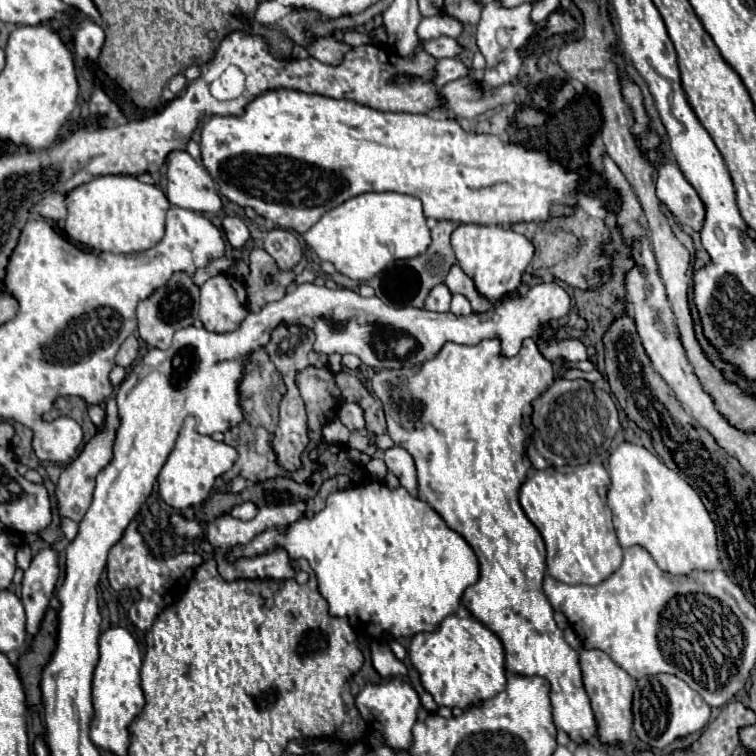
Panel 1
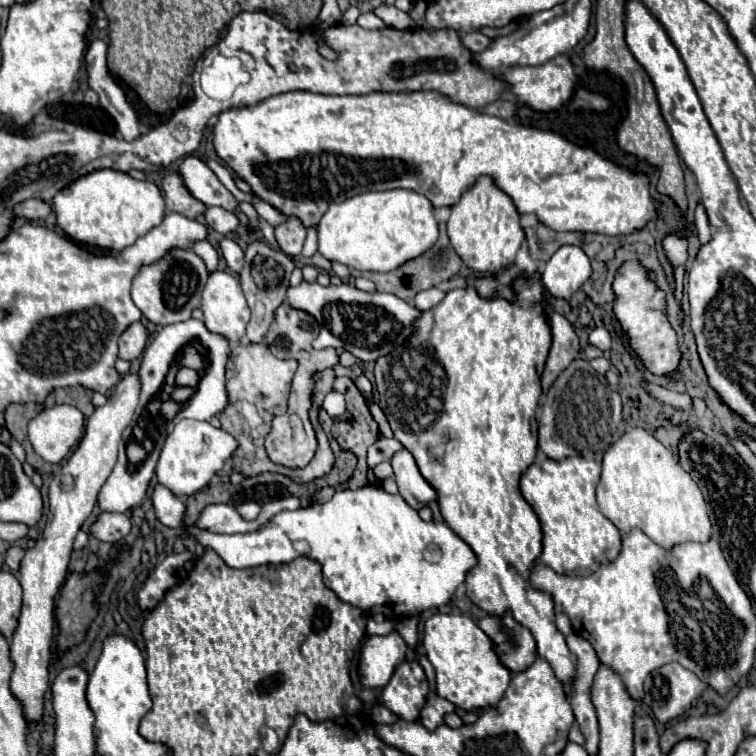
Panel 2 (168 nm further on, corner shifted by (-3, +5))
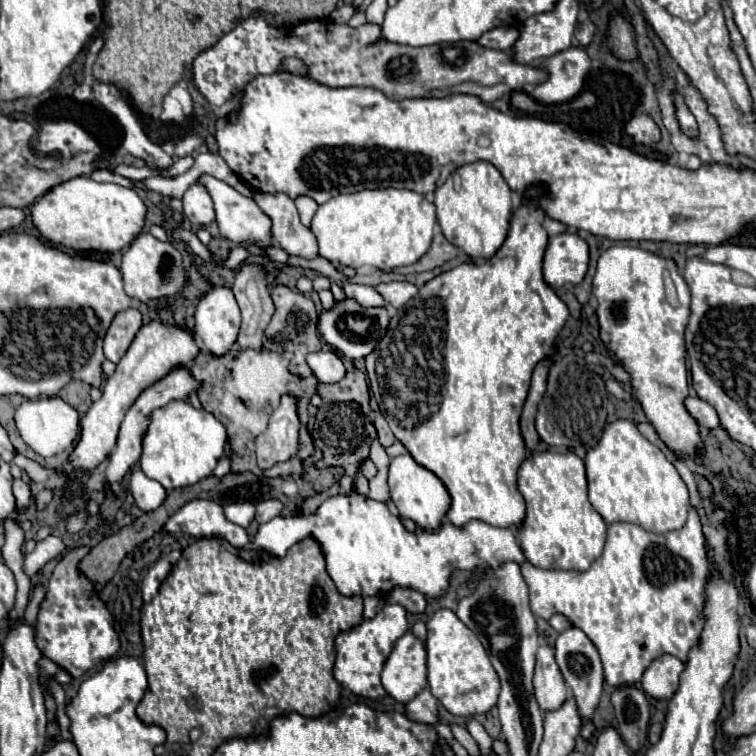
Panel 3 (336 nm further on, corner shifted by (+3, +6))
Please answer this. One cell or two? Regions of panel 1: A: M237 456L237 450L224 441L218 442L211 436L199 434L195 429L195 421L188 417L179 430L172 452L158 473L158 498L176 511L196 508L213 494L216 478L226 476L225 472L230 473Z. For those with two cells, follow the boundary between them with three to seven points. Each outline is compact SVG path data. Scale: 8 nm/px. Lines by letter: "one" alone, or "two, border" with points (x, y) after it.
A: one

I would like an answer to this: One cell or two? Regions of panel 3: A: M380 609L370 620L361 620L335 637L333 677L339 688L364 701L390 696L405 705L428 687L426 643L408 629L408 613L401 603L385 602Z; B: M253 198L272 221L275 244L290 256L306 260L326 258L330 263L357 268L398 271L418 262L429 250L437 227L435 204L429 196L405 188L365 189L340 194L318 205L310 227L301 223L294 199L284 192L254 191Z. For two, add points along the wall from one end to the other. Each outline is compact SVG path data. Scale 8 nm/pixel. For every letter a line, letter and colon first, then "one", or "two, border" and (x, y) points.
A: two, border (407, 628), (392, 644), (380, 674), (381, 685), (389, 695)
B: two, border (310, 227), (309, 229), (316, 239), (320, 256)

